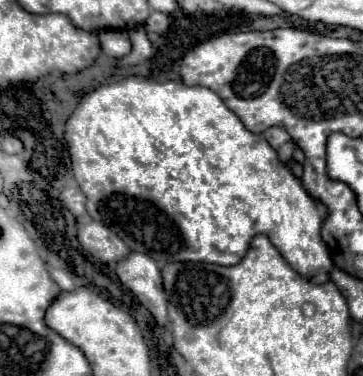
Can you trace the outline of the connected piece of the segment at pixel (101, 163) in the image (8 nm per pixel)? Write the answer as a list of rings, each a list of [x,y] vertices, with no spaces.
[[[129,76],[129,78],[111,78],[109,82],[101,84],[87,96],[83,96],[81,104],[75,108],[73,116],[67,122],[67,144],[71,152],[71,166],[75,180],[79,182],[83,194],[87,196],[87,212],[93,220],[103,222],[107,228],[111,228],[133,252],[143,252],[149,258],[153,258],[157,264],[167,262],[211,262],[219,266],[233,266],[239,264],[249,250],[249,244],[253,236],[267,234],[273,242],[273,246],[281,252],[281,256],[289,262],[289,266],[311,280],[313,284],[329,282],[329,272],[333,270],[333,260],[329,256],[329,250],[325,248],[325,242],[321,238],[321,224],[325,224],[325,216],[329,216],[329,210],[321,200],[313,200],[309,192],[305,190],[303,182],[291,172],[291,168],[277,158],[277,152],[269,146],[269,142],[249,132],[241,120],[223,104],[223,100],[203,86],[185,86],[183,82],[151,82],[141,76]]]

